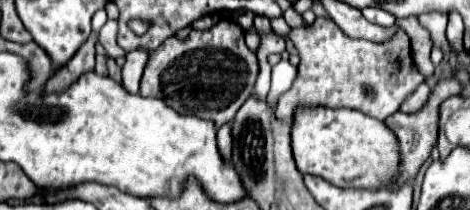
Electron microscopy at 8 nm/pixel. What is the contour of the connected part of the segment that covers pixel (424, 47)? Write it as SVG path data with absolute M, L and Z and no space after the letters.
M414 16L397 19L399 26L411 40L413 60L420 73L427 79L434 74L435 66L431 62L430 54L433 47L429 32L420 26Z

